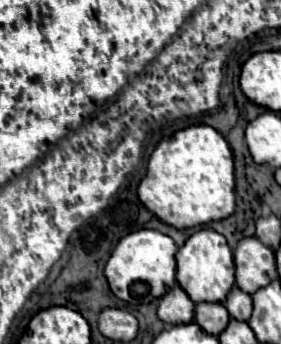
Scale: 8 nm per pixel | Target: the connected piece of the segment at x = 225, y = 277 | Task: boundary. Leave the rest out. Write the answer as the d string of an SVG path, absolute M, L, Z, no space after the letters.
M199 230L187 238L187 242L179 248L177 256L177 282L187 292L187 296L197 302L223 302L229 290L235 284L235 266L233 252L227 246L225 238L215 230Z

